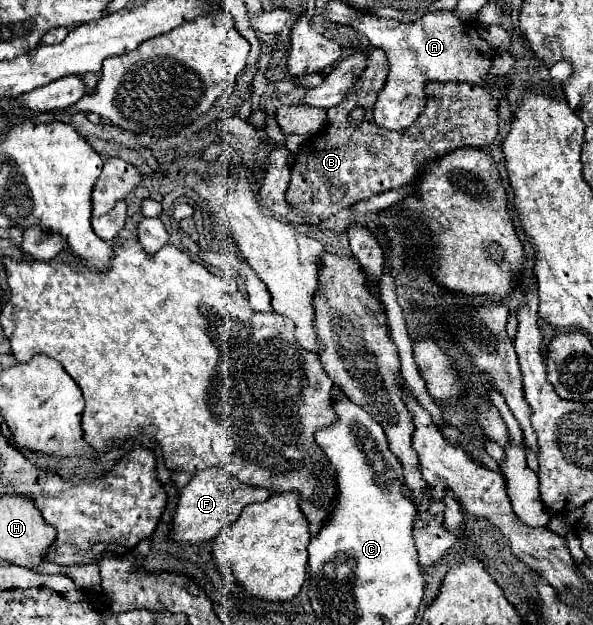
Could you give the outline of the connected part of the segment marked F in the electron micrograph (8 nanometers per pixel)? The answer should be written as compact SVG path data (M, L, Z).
M204 469L196 471L192 481L180 491L178 509L174 513L174 529L172 539L178 543L196 543L216 537L224 527L234 523L242 509L250 503L262 503L270 497L270 491L264 491L262 487L248 487L246 483L240 483L236 477L220 471L220 469Z

